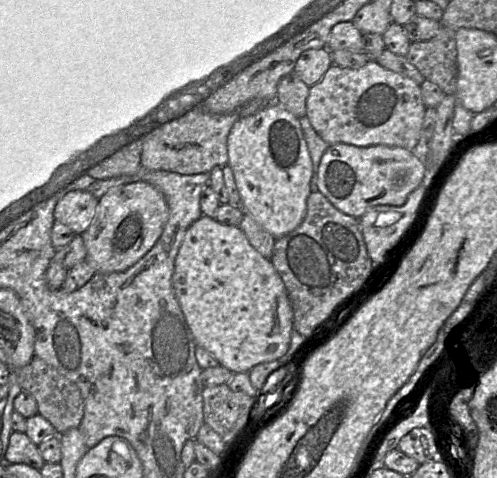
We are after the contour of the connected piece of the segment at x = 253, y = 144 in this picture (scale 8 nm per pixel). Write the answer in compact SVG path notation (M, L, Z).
M278 103L261 109L256 114L237 120L227 139L228 163L232 169L244 213L250 215L274 238L280 238L303 221L306 214L307 198L311 193L313 175L311 157L303 132L297 119Z

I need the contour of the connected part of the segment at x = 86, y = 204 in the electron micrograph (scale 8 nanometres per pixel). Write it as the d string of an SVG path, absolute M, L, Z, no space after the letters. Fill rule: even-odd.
M70 191L56 204L54 219L67 226L75 235L83 234L97 212L98 199L85 191Z

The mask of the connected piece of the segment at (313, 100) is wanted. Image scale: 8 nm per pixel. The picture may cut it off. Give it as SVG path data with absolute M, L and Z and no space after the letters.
M369 60L358 69L333 64L321 81L309 88L306 118L329 145L387 145L420 153L426 106L420 85Z

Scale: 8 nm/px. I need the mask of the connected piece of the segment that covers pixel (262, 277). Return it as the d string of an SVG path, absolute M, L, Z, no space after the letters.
M202 215L187 229L178 250L172 283L186 323L198 346L211 353L233 373L249 372L254 366L286 354L293 330L293 310L285 285L272 265L251 246L238 226L221 224Z

